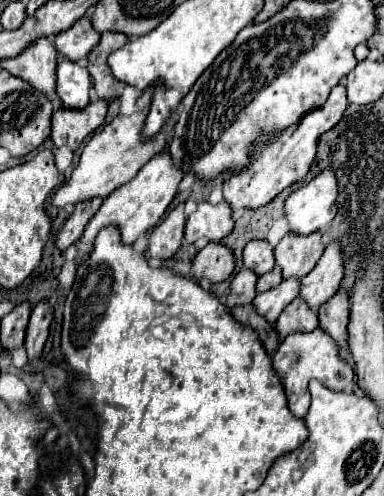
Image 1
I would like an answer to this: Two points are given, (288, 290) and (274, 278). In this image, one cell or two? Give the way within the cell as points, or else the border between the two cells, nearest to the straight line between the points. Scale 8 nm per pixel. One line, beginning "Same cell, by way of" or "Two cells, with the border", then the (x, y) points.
Two cells, with the border (258, 294), (274, 289), (275, 287), (277, 287), (277, 285), (281, 284), (281, 281), (283, 281), (283, 279)

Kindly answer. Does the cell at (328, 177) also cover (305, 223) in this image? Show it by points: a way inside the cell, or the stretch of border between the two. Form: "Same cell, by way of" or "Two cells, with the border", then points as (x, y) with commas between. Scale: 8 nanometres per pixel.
Same cell, by way of (313, 207)

